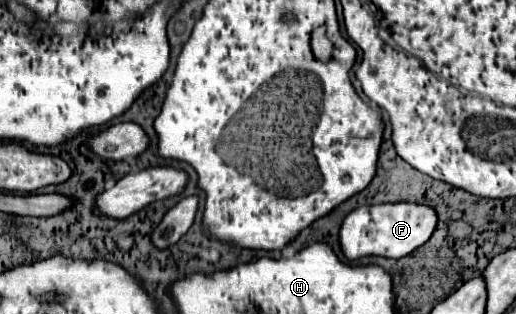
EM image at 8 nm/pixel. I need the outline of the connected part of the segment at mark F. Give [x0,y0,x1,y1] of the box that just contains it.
[339,203,437,259]

